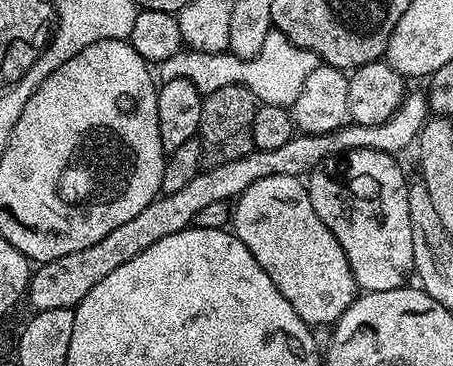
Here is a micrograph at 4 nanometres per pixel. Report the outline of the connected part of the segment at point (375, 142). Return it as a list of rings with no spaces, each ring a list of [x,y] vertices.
[[[409,91],[403,98],[400,108],[384,124],[360,125],[351,123],[332,132],[324,134],[299,133],[288,144],[281,148],[253,150],[248,156],[240,156],[240,160],[228,160],[228,164],[220,164],[203,168],[180,192],[162,194],[154,199],[144,212],[132,216],[125,224],[120,224],[104,240],[96,240],[96,244],[88,244],[88,248],[80,248],[80,252],[68,252],[68,256],[60,256],[51,262],[43,262],[30,275],[28,287],[28,302],[30,310],[37,312],[48,308],[68,308],[73,310],[104,280],[104,276],[116,272],[120,264],[128,264],[132,256],[140,256],[144,248],[152,248],[156,240],[164,240],[164,236],[172,236],[176,232],[187,229],[193,223],[194,217],[204,207],[221,202],[236,200],[256,180],[265,180],[268,176],[292,176],[302,178],[311,170],[321,166],[323,162],[337,159],[350,150],[376,150],[386,154],[397,155],[400,151],[415,143],[423,124],[430,116],[429,97],[425,91]]]

